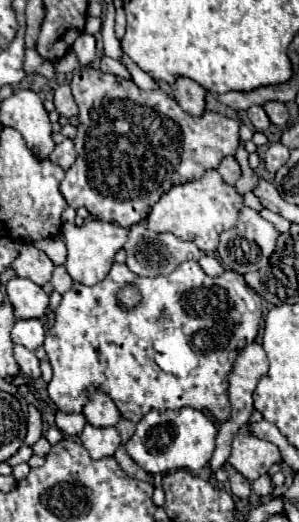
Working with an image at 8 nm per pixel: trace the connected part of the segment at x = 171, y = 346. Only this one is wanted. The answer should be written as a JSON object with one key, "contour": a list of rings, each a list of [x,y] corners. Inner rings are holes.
{"contour":[[[186,261],[170,275],[150,279],[138,277],[126,265],[114,263],[102,283],[94,287],[74,283],[72,289],[62,295],[62,301],[54,311],[56,323],[44,341],[44,349],[54,371],[52,381],[48,383],[48,395],[60,411],[80,413],[92,391],[100,387],[110,395],[122,419],[132,423],[138,423],[152,409],[178,411],[182,407],[194,407],[214,415],[216,421],[224,421],[230,415],[226,377],[236,355],[258,335],[262,319],[260,307],[262,303],[258,293],[250,289],[244,277],[236,271],[224,271],[218,277],[210,277],[202,273],[202,267],[196,261]],[[124,283],[136,285],[142,293],[142,305],[134,311],[122,311],[118,307],[116,291]]]}

